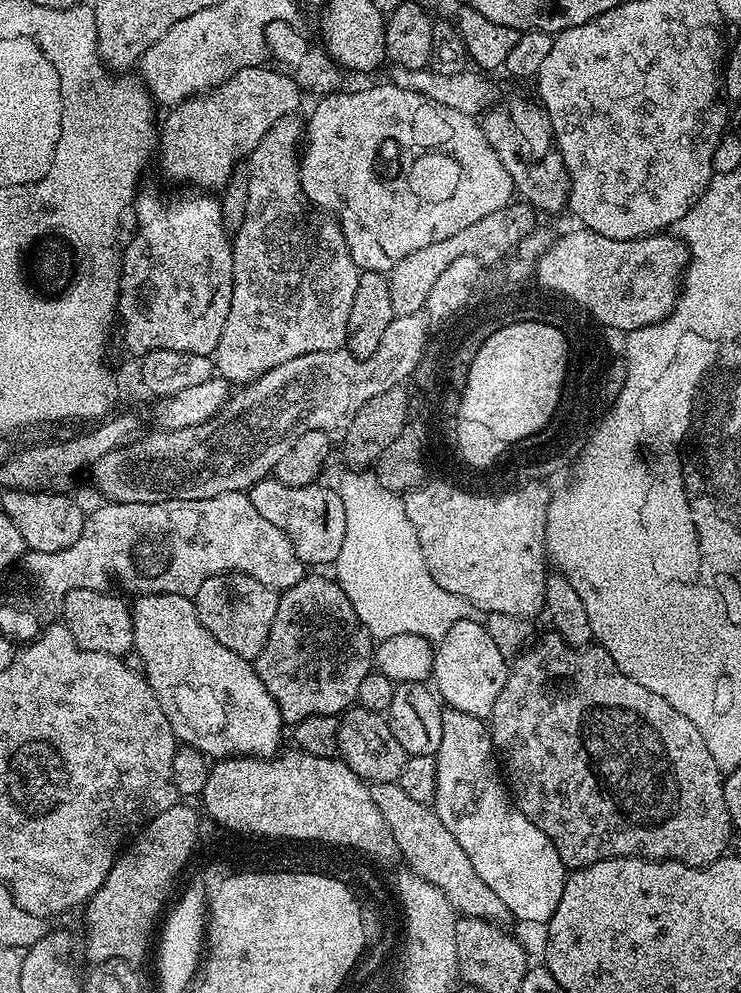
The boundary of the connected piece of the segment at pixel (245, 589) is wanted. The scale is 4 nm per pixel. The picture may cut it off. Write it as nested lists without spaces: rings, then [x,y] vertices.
[[[223,572],[206,578],[206,582],[198,586],[194,599],[202,626],[206,626],[206,630],[226,646],[226,650],[234,650],[234,654],[243,660],[251,661],[262,654],[262,646],[266,646],[266,638],[270,638],[270,625],[278,610],[280,598],[277,589],[241,572]]]

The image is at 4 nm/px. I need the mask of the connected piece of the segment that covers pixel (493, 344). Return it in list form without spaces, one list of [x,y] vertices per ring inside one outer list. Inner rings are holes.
[[[538,321],[518,322],[509,329],[502,330],[501,335],[488,339],[484,352],[479,352],[476,368],[470,370],[468,400],[462,404],[464,419],[469,425],[477,424],[492,432],[493,441],[509,439],[518,442],[526,436],[532,436],[536,428],[543,426],[544,420],[555,414],[556,407],[561,407],[569,372],[570,345],[559,329]]]

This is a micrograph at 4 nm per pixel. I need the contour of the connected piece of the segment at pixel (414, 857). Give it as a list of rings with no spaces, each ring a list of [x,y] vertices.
[[[396,782],[375,783],[371,787],[371,797],[386,818],[388,829],[396,840],[399,855],[404,855],[420,876],[438,886],[438,890],[446,894],[460,916],[473,916],[489,920],[492,924],[507,925],[510,913],[506,904],[478,876],[465,850],[462,850],[450,830],[442,824],[433,807],[416,802]]]

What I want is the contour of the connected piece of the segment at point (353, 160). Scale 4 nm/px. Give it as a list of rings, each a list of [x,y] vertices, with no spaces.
[[[391,82],[376,84],[373,88],[360,88],[357,92],[347,92],[347,90],[332,92],[328,96],[319,97],[315,102],[316,109],[313,110],[308,124],[306,120],[306,147],[300,156],[300,185],[305,197],[317,209],[339,220],[346,244],[350,246],[350,258],[354,258],[356,265],[363,271],[387,273],[390,262],[406,258],[406,254],[412,253],[413,250],[422,250],[434,242],[442,242],[453,234],[458,234],[458,230],[466,230],[466,226],[486,218],[486,214],[494,214],[494,210],[502,210],[513,203],[514,177],[506,170],[506,166],[502,166],[498,154],[494,154],[490,142],[486,142],[483,127],[473,117],[458,110],[450,110],[450,106],[442,106],[439,102],[434,102],[414,90],[402,90]]]

